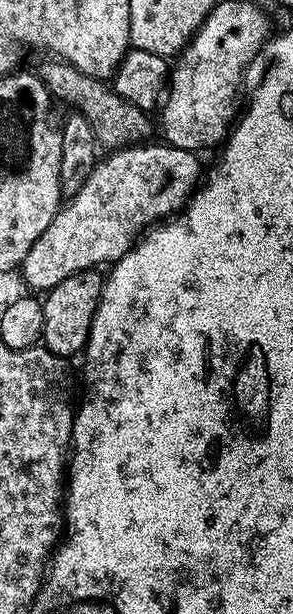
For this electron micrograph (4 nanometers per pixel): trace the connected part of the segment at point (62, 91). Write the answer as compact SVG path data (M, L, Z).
M48 59L35 69L41 82L47 87L50 98L62 97L76 112L81 113L87 119L87 123L93 129L93 139L98 146L106 150L116 151L124 149L126 145L138 144L137 133L149 133L155 129L155 125L149 122L150 114L144 109L135 107L129 101L125 101L102 78L92 77L86 73L80 73L69 61L60 59Z

